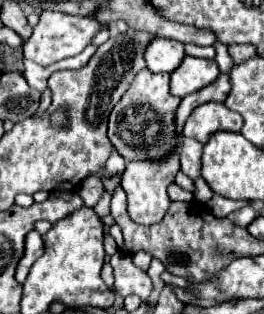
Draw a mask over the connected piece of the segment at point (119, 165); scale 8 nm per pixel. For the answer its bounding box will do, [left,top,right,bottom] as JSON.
[104,151,126,179]

